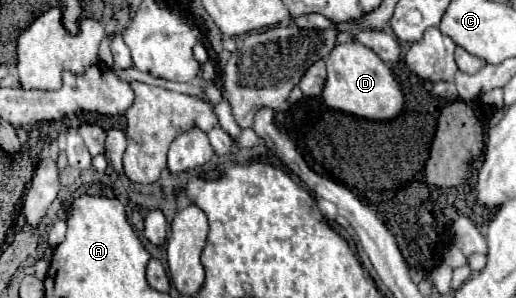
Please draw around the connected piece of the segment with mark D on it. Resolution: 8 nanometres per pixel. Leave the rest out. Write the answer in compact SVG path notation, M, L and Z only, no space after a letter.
M358 42L336 44L334 50L326 56L326 68L328 68L328 76L320 92L320 98L332 110L340 110L370 120L394 118L394 114L402 110L404 96L398 82L392 76L392 70L370 48Z

